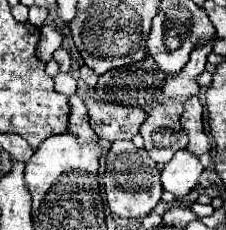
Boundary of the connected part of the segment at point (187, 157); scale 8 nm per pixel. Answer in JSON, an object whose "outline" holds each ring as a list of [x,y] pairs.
{"outline":[[[182,149],[182,151],[176,151],[174,157],[164,165],[160,181],[162,181],[164,191],[170,191],[176,199],[180,199],[196,187],[202,171],[204,167],[200,165],[198,157]]]}

